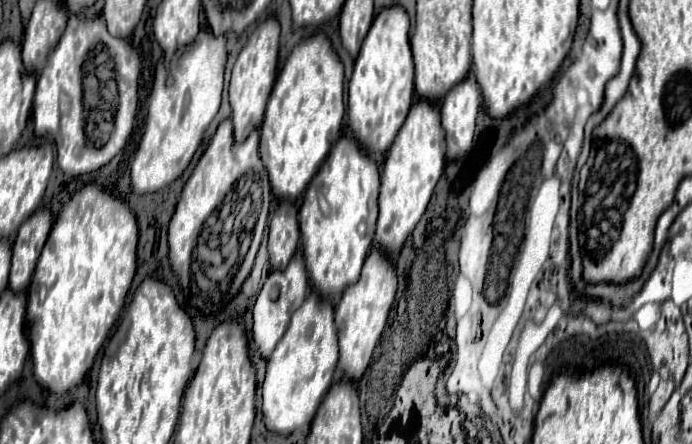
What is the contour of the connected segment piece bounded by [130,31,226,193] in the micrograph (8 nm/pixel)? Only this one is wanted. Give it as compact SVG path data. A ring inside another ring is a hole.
M200 31L198 39L186 47L186 59L178 59L176 67L166 67L164 63L158 63L156 75L154 75L154 87L148 97L148 115L146 115L146 127L142 141L138 145L134 163L132 163L132 189L136 193L154 193L168 183L172 183L190 163L194 151L198 149L206 127L214 119L220 107L222 99L222 85L224 85L224 63L226 63L226 37L212 35L210 31ZM168 77L174 77L174 83L168 85Z

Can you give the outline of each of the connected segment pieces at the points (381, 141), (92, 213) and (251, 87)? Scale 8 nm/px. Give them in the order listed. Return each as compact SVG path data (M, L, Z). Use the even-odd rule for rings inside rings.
M400 5L384 9L374 19L354 65L348 91L348 119L350 119L348 127L352 135L370 153L384 155L392 147L412 107L414 61L412 61L410 39L406 33L408 33L406 11Z
M86 185L64 205L38 259L32 283L28 287L26 309L26 317L30 323L34 377L48 393L64 395L72 391L84 381L88 369L94 365L98 351L102 349L126 303L126 295L136 273L136 243L136 217L122 199L106 193L104 189Z
M274 17L260 23L254 29L254 33L248 37L248 43L240 51L236 65L232 69L230 105L232 105L234 139L238 143L244 141L250 135L250 131L254 131L258 125L262 125L266 103L268 103L270 91L274 87L276 75L278 75L278 35L280 35L280 23Z

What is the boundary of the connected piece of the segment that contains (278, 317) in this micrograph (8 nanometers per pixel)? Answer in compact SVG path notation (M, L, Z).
M300 253L294 255L294 259L288 263L288 267L284 271L272 271L256 299L254 305L254 343L256 349L260 351L260 355L264 359L270 359L278 339L282 339L292 313L304 303L306 295L308 295L308 275L304 269L304 259Z

